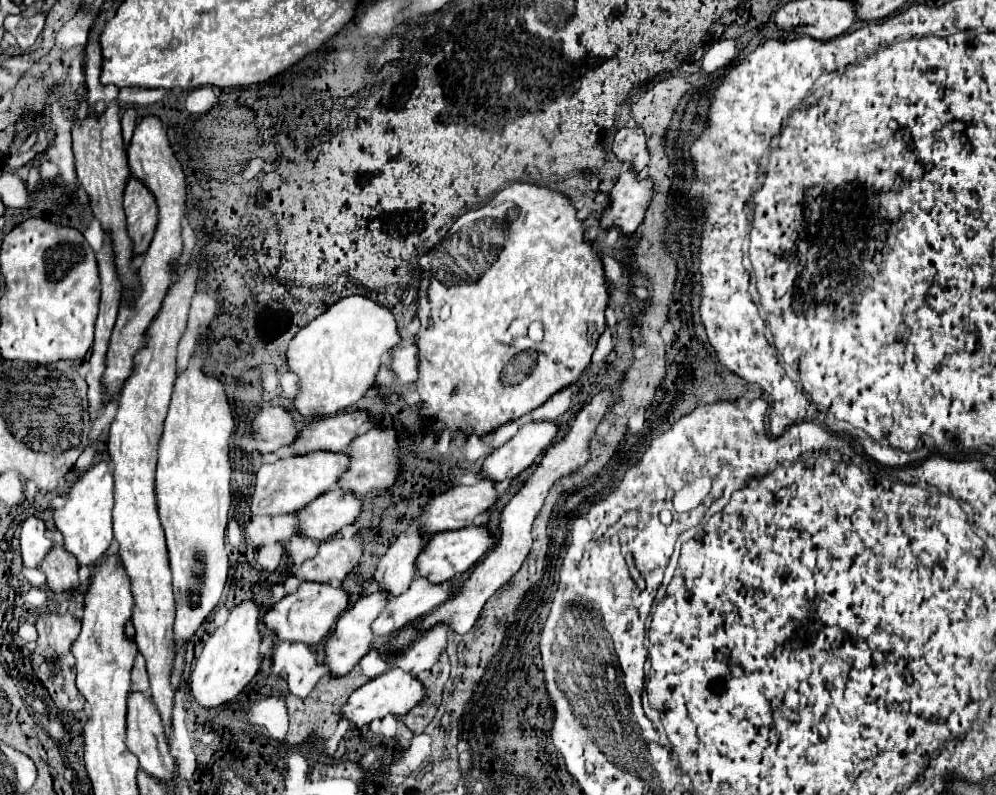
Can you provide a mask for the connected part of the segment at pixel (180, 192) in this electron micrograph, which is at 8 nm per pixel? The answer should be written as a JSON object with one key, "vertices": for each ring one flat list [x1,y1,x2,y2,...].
{"vertices":[[143,116,137,122,131,144,127,146,127,158,129,158,129,166,131,166,133,176,143,180,157,198,159,226,157,226,153,242,151,242,149,250,143,254,143,262,139,266,143,292,131,308,125,302,119,306,117,322,115,322,109,352,107,352,107,370,103,374,103,384,107,386,109,394,115,394,121,388,121,384,127,380,127,376,131,374,133,356,139,348,143,348,145,332,147,332,151,320,155,318,155,314,159,312,161,300,163,300,163,296,165,296,165,292,167,292,167,288,173,280,171,262,175,258,179,258,179,254,183,250,181,216,185,214,185,178,183,178,181,164,179,164,179,160,175,158,175,154,171,150,167,130,163,128,163,122,157,116]]}

